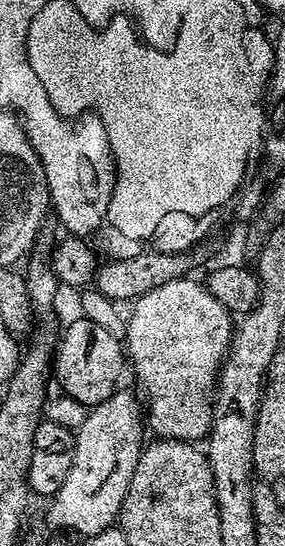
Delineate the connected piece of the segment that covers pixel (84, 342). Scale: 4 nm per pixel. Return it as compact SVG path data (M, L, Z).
M83 316L76 317L74 323L60 334L56 353L52 363L53 373L58 374L58 382L62 390L74 402L85 408L98 406L108 400L114 391L119 389L122 378L122 362L124 366L124 346L113 334L114 330L94 323Z

